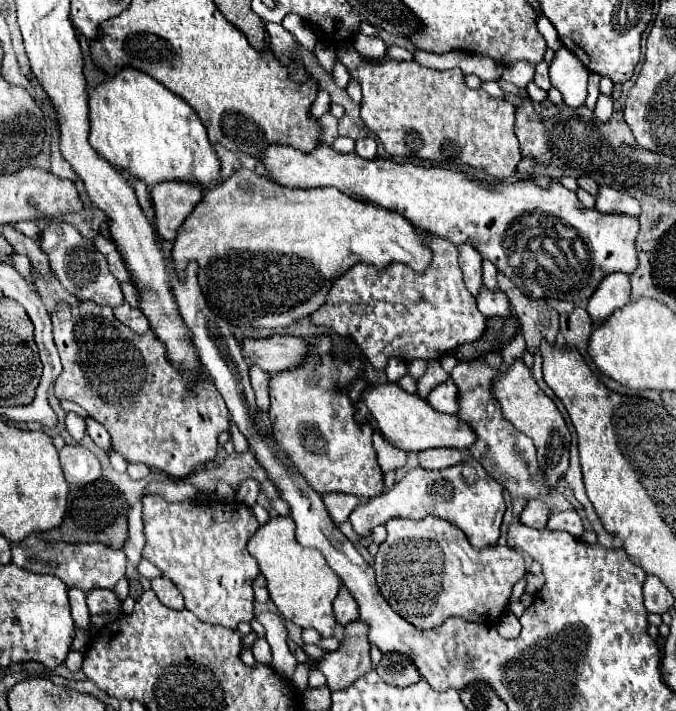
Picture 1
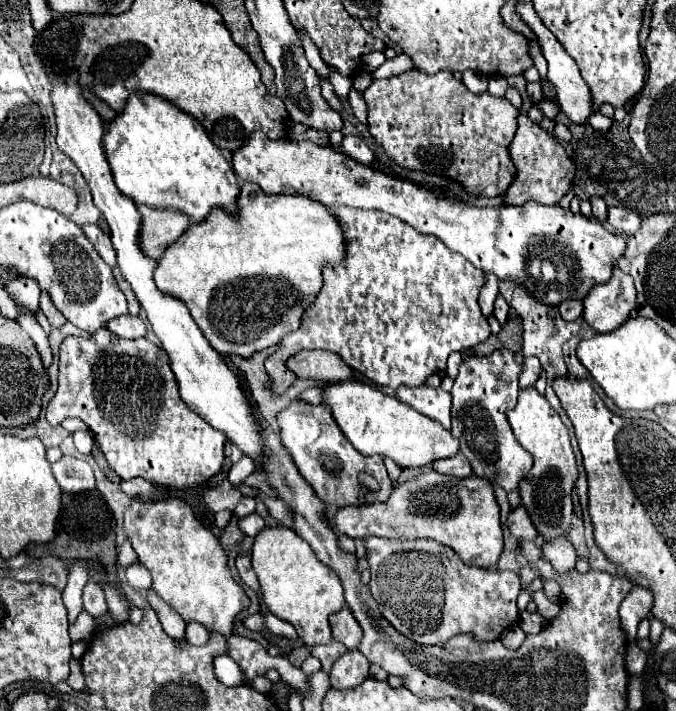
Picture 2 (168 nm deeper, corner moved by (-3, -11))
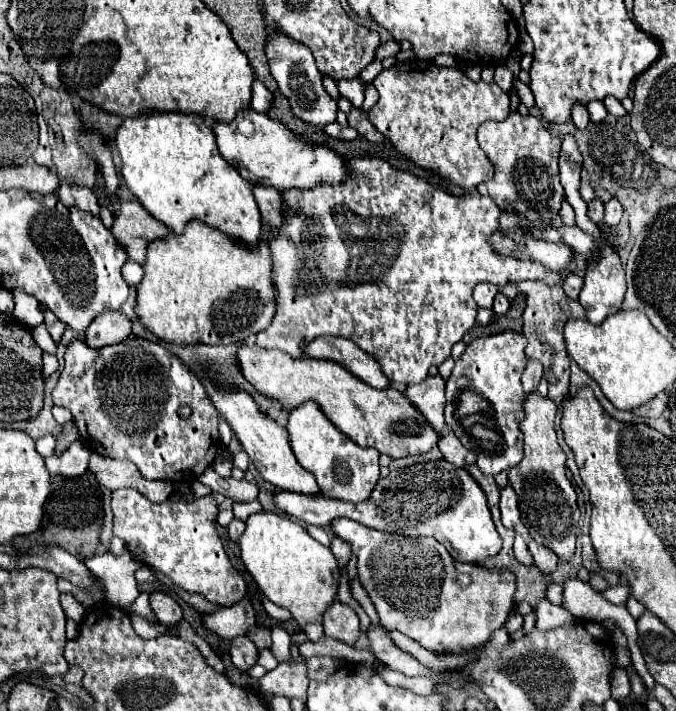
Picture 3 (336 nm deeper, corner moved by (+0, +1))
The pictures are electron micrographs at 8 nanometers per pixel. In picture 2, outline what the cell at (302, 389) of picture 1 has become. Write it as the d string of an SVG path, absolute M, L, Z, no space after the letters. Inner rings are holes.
M293 400L283 412L279 412L277 422L281 428L281 444L289 450L301 476L313 486L315 494L325 504L335 506L335 508L343 504L363 506L363 504L373 504L373 502L385 502L389 498L393 486L387 476L383 458L377 454L369 458L359 454L351 446L351 442L343 436L343 432L335 424L327 406L313 406L301 400ZM361 474L369 474L373 480L377 480L379 490L371 492L367 486L363 486L359 480Z

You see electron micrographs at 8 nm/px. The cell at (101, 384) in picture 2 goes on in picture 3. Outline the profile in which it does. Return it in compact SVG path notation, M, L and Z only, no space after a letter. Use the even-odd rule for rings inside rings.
M130 336L120 344L98 350L88 348L86 340L76 338L66 348L64 370L52 390L52 400L56 406L64 406L72 412L80 440L82 444L88 444L90 452L116 460L130 460L148 480L188 482L198 478L214 462L222 448L218 436L218 412L206 398L198 380L194 380L192 390L176 388L170 378L170 360L172 354L162 344L138 336ZM182 406L190 408L190 416L184 418L178 414Z

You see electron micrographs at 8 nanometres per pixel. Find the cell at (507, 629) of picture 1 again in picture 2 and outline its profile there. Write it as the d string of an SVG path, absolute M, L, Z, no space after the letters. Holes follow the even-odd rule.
M517 624L511 626L511 628L507 628L507 630L503 632L503 636L501 636L501 642L503 642L507 648L511 648L511 650L519 648L519 646L523 644L523 640L525 640L525 632L523 632Z

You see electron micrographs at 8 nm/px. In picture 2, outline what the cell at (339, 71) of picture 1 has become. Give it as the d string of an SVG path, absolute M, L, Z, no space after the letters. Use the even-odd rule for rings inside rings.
M355 88L349 92L349 104L351 104L351 108L353 108L355 118L357 118L361 124L365 124L365 122L367 122L367 104L365 104L361 92L357 92Z

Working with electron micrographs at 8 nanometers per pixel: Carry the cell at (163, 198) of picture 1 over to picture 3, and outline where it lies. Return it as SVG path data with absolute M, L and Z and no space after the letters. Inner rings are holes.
M136 198L124 200L114 212L112 234L128 248L130 258L138 264L144 264L148 244L156 238L164 238L168 232L170 228L142 208Z

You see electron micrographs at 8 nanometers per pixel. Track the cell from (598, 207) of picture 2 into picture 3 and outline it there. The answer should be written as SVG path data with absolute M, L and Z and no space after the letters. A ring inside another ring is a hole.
M594 198L592 204L588 204L588 216L596 224L600 224L604 220L604 204L600 198Z

